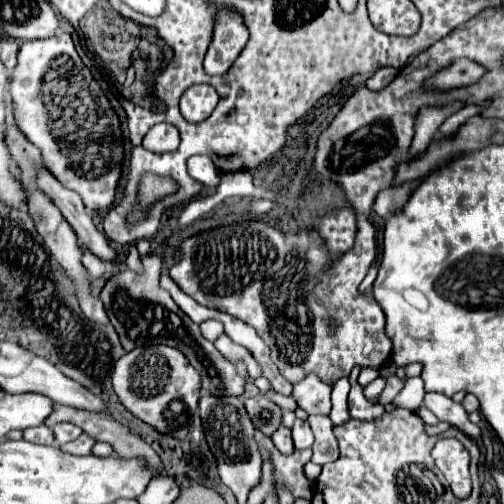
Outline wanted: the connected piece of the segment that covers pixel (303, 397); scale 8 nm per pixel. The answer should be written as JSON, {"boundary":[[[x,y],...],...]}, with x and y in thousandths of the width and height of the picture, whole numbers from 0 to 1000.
{"boundary":[[[609,744],[581,768],[581,792],[589,804],[621,823],[653,823],[657,815],[657,768],[625,744]]]}

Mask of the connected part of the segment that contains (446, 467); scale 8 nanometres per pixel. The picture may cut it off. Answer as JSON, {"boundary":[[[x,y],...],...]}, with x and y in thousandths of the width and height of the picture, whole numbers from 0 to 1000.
{"boundary":[[[871,871],[859,887],[863,923],[875,931],[883,950],[895,958],[899,978],[911,990],[927,990],[935,978],[935,942],[931,942],[931,899],[907,871]]]}

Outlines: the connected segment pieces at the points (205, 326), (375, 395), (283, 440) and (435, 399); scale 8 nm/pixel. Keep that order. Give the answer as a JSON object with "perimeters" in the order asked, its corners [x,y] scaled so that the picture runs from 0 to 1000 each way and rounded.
{"perimeters":[[[[407,637],[407,641],[399,641],[399,661],[403,661],[407,673],[427,677],[442,661],[442,641],[435,641],[435,637]]],[[[752,748],[752,752],[744,752],[740,760],[732,760],[732,764],[720,772],[720,784],[728,788],[732,800],[748,804],[748,800],[752,800],[752,784],[756,784],[760,772],[764,772],[764,752]]],[[[558,843],[554,855],[550,855],[542,867],[546,867],[546,887],[550,887],[562,903],[577,903],[577,899],[585,895],[581,871],[577,871],[577,851],[569,851],[565,843]]],[[[847,780],[843,784],[843,808],[855,812],[871,835],[887,835],[891,843],[915,851],[919,859],[927,859],[931,867],[950,867],[954,855],[942,839],[931,835],[927,815],[915,800],[903,800],[899,792],[871,784],[871,780]]]]}

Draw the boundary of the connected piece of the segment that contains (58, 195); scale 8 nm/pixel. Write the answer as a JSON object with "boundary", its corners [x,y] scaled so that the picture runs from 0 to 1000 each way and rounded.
{"boundary":[[[85,331],[73,335],[69,363],[93,391],[101,391],[105,407],[125,423],[129,438],[141,446],[141,454],[149,458],[149,466],[157,470],[165,490],[173,490],[185,506],[192,506],[204,518],[220,518],[220,522],[232,518],[232,502],[216,490],[212,470],[192,458],[192,450],[185,446],[185,435],[181,435],[181,419],[165,407],[161,391],[149,379],[125,371]]]}

